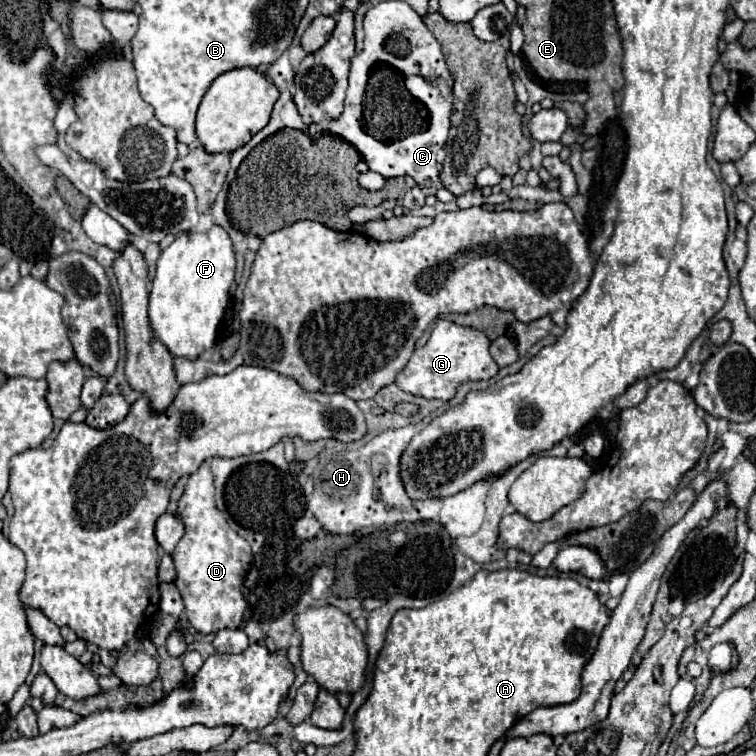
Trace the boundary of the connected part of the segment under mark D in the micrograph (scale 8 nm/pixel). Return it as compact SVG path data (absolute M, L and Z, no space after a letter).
M204 462L198 472L188 478L186 490L178 504L178 518L184 522L186 532L172 552L172 560L176 566L174 584L178 586L186 604L184 614L192 628L200 634L238 628L246 610L242 584L252 566L254 554L250 550L250 544L234 530L230 530L226 518L216 508L214 476L208 462Z

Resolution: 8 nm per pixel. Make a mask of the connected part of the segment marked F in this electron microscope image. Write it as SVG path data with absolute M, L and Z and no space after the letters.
M212 226L208 232L182 232L160 252L148 314L158 340L170 354L198 358L206 348L214 346L218 324L228 308L234 272L234 246L222 226Z

